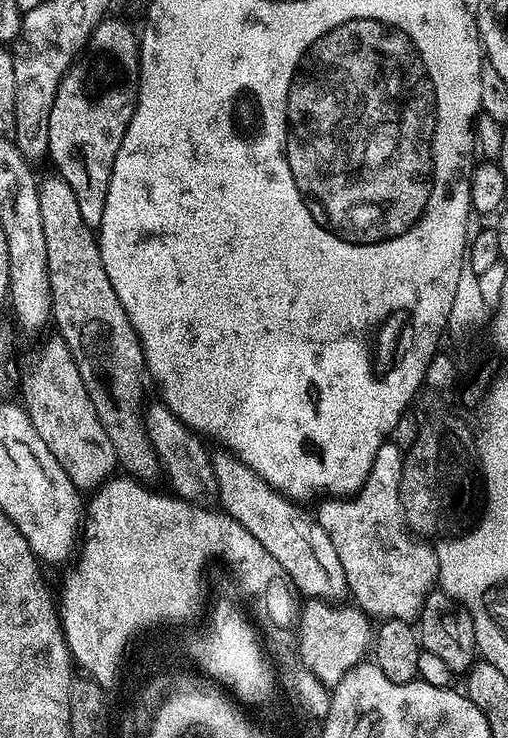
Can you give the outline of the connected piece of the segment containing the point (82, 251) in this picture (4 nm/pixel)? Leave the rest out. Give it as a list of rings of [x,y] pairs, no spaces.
[[[59,174],[51,175],[41,175],[37,183],[42,234],[46,238],[46,270],[52,299],[51,323],[56,324],[55,331],[66,342],[66,346],[70,346],[70,354],[78,366],[78,374],[82,374],[82,382],[86,385],[86,394],[90,394],[90,402],[94,402],[94,410],[98,410],[98,418],[106,434],[110,434],[110,442],[114,442],[119,467],[129,477],[141,482],[152,482],[155,476],[161,475],[161,471],[156,462],[156,455],[152,453],[152,444],[144,432],[142,404],[140,408],[140,399],[144,396],[144,376],[146,380],[140,335],[134,330],[122,302],[118,302],[114,286],[110,286],[106,266],[102,266],[97,233],[90,226],[86,226],[78,202],[74,198],[74,190],[70,190],[70,185]]]

